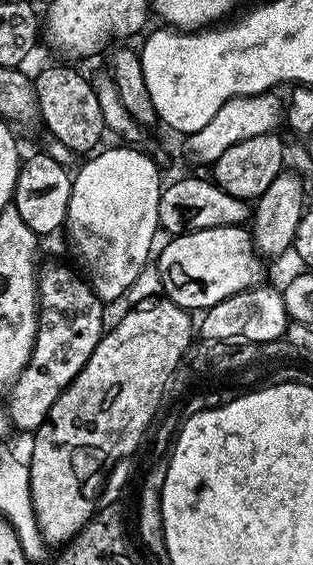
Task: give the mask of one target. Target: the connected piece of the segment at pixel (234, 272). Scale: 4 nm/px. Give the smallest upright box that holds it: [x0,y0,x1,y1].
[155,226,266,310]

